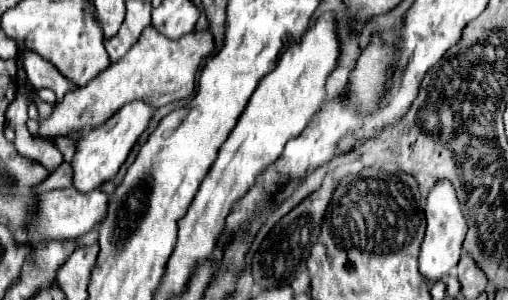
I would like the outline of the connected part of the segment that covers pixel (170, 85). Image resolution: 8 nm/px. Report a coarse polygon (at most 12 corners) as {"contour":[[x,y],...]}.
{"contour":[[147,26],[87,86],[67,92],[39,136],[99,128],[119,108],[187,98],[211,30],[171,40]]}

